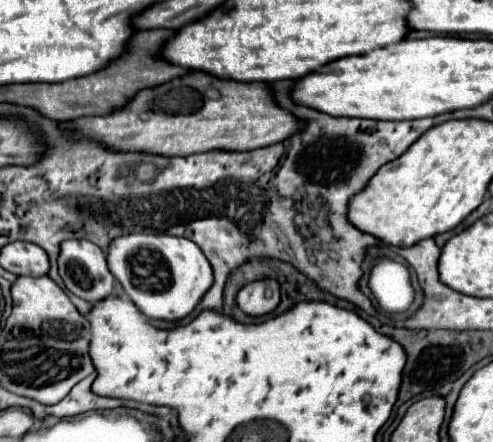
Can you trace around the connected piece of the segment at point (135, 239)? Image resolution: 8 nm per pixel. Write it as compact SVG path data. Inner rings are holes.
M135 234L113 240L107 254L107 264L113 276L121 282L133 304L155 320L177 322L187 318L213 286L213 272L203 252L187 238Z

